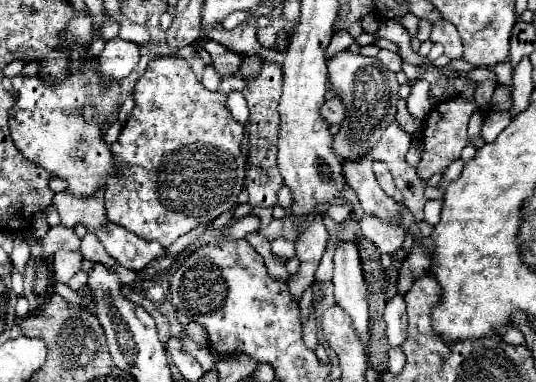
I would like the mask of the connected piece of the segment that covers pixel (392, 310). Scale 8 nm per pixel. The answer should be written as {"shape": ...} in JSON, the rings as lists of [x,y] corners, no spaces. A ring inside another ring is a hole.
{"shape":[[[395,295],[387,307],[385,307],[385,323],[387,323],[387,339],[391,347],[401,347],[407,333],[407,313],[405,313],[405,301],[401,295]]]}

